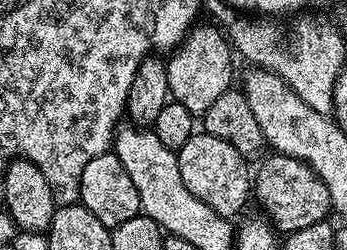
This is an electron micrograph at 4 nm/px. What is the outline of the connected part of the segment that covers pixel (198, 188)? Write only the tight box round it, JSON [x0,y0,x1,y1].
[177,133,253,220]

